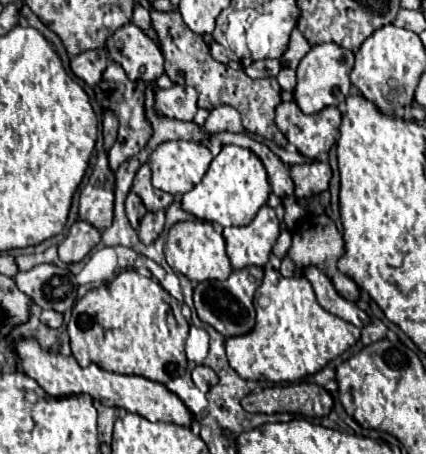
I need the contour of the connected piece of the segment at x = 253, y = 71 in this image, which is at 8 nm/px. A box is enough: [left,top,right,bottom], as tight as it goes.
[245,60,281,78]

